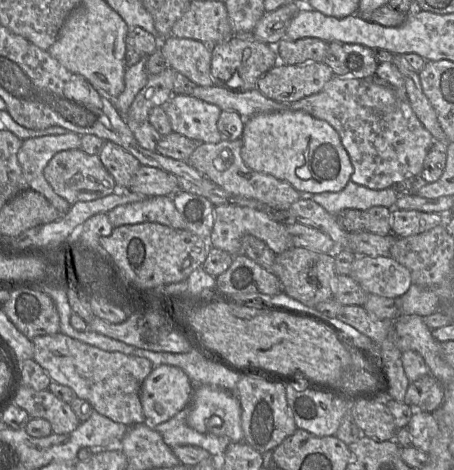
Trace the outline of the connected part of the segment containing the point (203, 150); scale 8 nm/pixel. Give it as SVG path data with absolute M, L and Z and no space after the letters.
M241 139L221 140L218 143L199 143L189 157L188 163L227 192L259 200L273 210L288 209L291 204L300 199L300 192L289 182L249 168L241 156L242 146Z

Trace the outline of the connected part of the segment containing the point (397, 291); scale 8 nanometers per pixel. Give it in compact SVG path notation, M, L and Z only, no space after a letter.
M357 256L349 275L368 294L388 298L404 295L412 284L409 269L391 256Z

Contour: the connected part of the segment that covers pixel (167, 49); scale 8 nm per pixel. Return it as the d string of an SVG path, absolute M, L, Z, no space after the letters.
M170 35L161 39L159 49L170 68L185 75L197 86L213 85L209 46L194 39Z

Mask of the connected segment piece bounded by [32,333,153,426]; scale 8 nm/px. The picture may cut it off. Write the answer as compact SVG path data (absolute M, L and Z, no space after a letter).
M62 333L35 337L32 343L33 360L45 370L50 379L72 389L76 397L87 401L93 410L114 422L127 426L145 422L140 402L140 389L144 380L153 370L153 364L147 358L126 355L121 352L104 351Z

